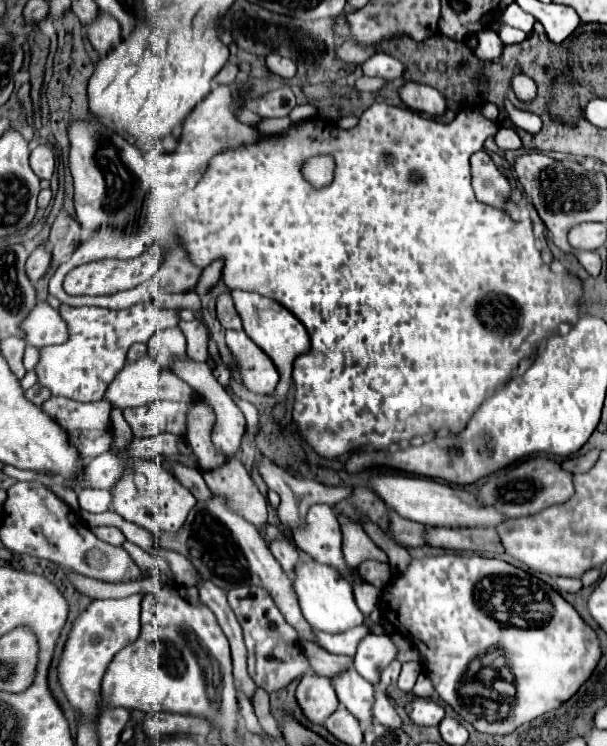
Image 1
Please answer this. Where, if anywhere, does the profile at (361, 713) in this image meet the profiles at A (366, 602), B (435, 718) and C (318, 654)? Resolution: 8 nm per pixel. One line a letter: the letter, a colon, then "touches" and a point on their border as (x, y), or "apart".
A: apart
B: apart
C: touches (340, 671)

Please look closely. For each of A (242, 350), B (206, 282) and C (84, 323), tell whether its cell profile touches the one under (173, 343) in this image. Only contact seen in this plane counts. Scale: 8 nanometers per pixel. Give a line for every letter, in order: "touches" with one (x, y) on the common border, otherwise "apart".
A: apart
B: apart
C: touches (159, 330)

